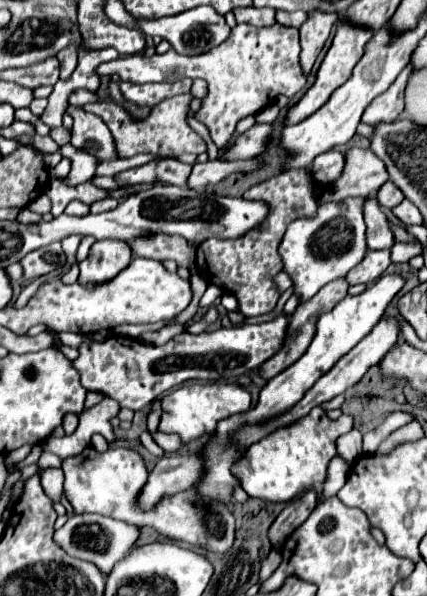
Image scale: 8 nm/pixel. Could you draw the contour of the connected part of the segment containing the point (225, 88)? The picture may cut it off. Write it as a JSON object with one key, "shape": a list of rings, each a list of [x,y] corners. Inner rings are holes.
{"shape":[[[279,23],[271,25],[271,27],[253,27],[253,25],[237,25],[231,33],[231,37],[221,43],[219,47],[201,53],[201,55],[179,55],[173,49],[169,49],[165,55],[151,55],[145,57],[141,53],[137,55],[127,55],[127,57],[119,57],[115,61],[103,63],[99,67],[99,75],[113,75],[117,73],[121,77],[121,81],[131,81],[131,83],[161,83],[161,81],[177,81],[177,79],[205,79],[207,81],[207,95],[201,99],[201,109],[193,113],[193,117],[197,121],[201,121],[211,135],[211,141],[219,147],[219,151],[225,151],[229,147],[229,141],[235,133],[237,123],[247,117],[247,115],[255,115],[261,109],[265,109],[267,105],[271,105],[279,95],[285,97],[293,97],[295,93],[299,93],[305,87],[305,77],[301,77],[301,67],[299,67],[299,53],[301,53],[301,45],[299,45],[299,31],[293,27],[283,27]]]}

